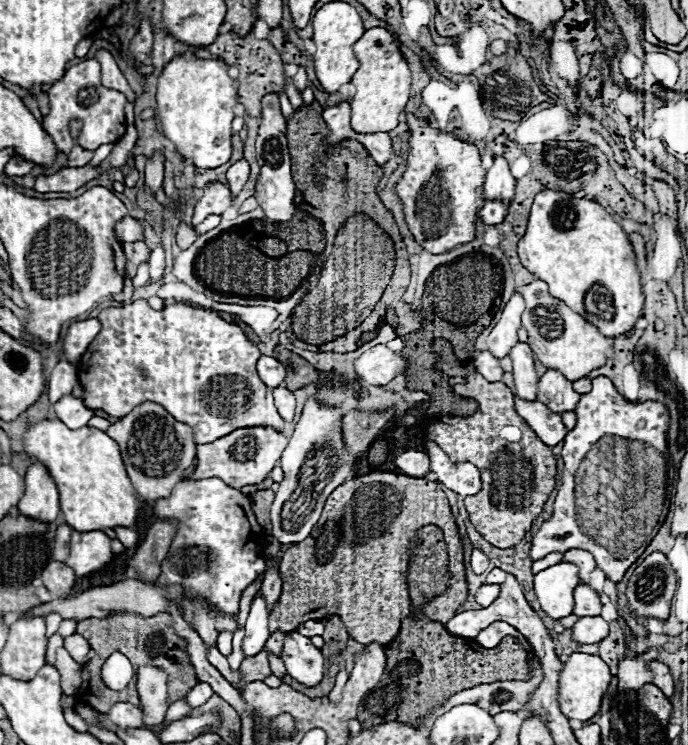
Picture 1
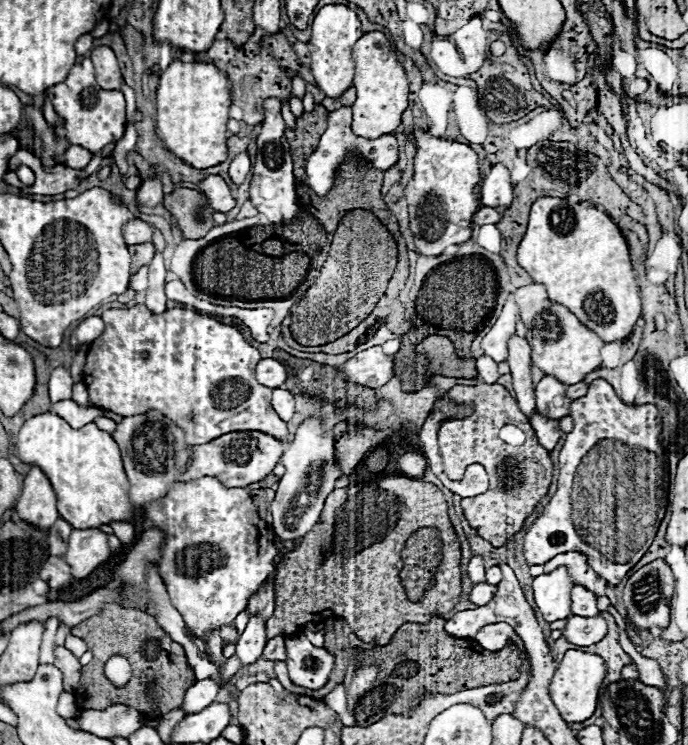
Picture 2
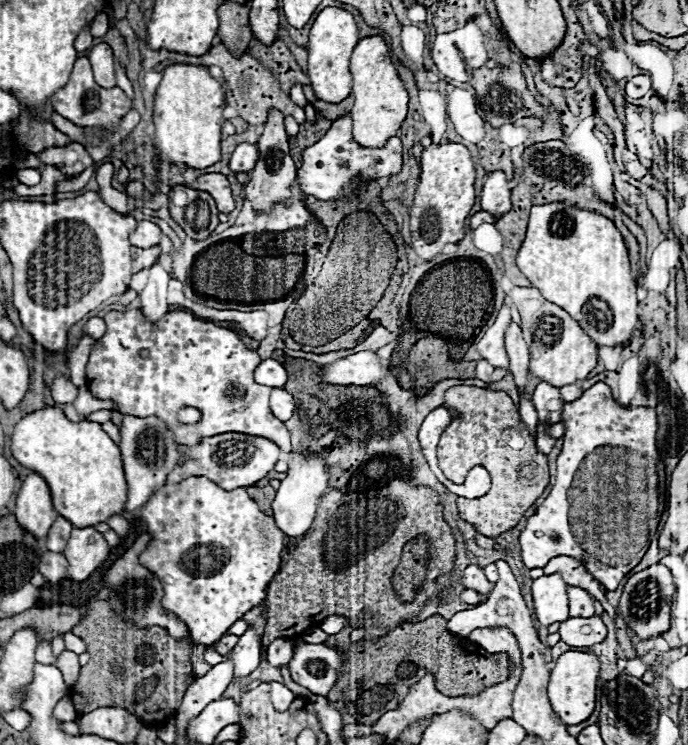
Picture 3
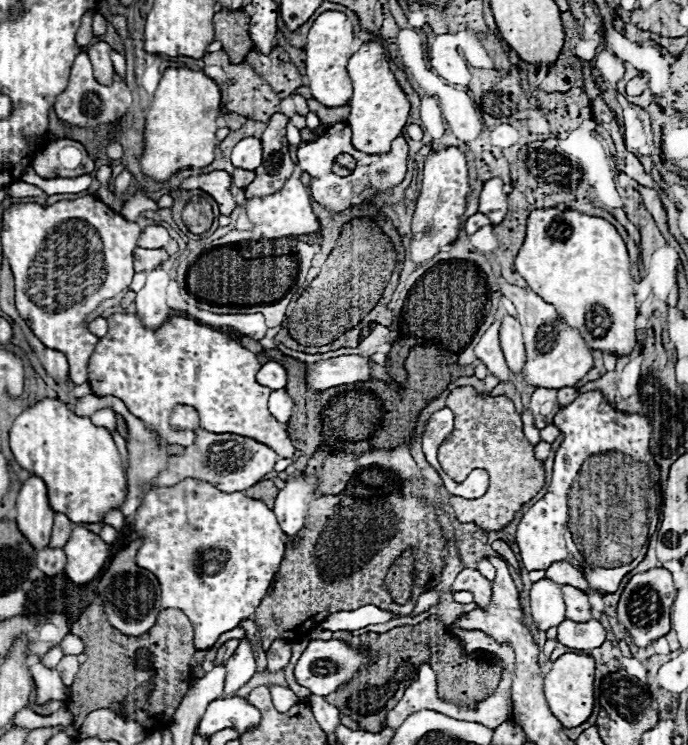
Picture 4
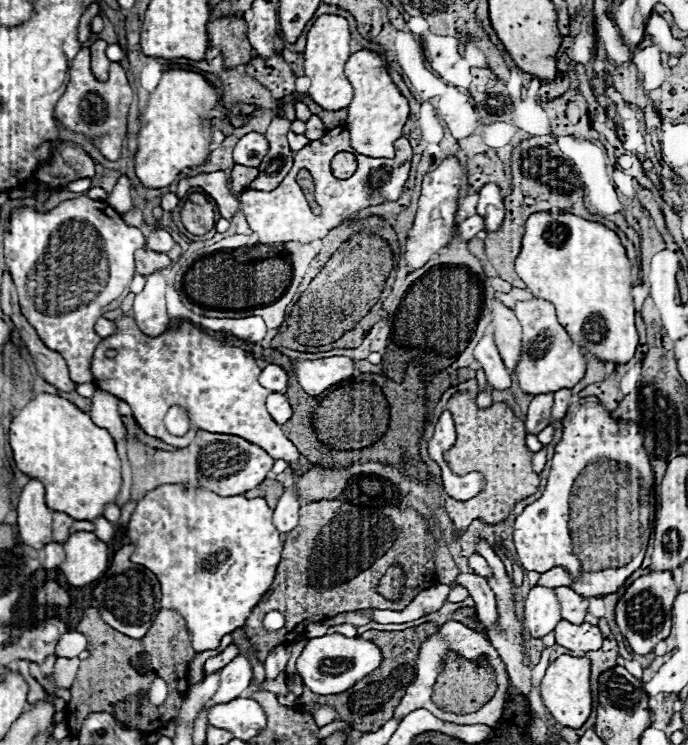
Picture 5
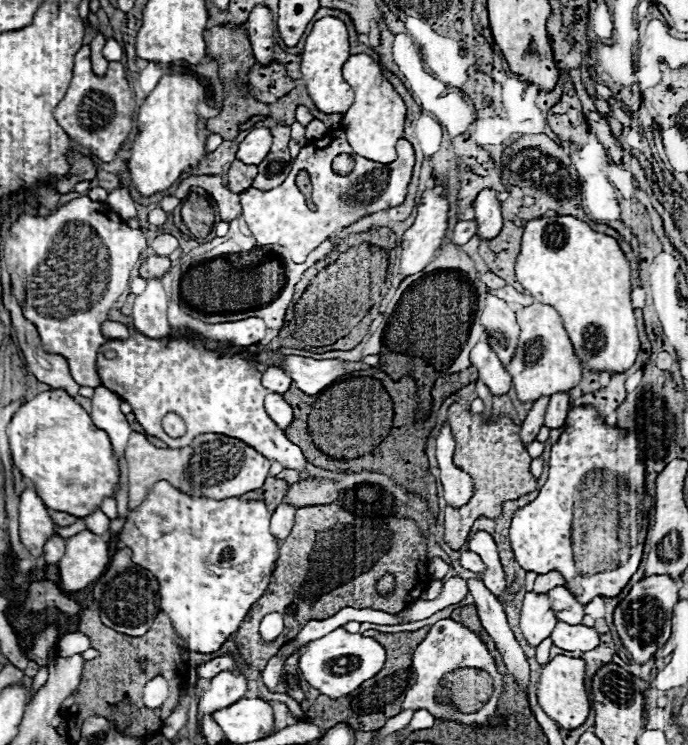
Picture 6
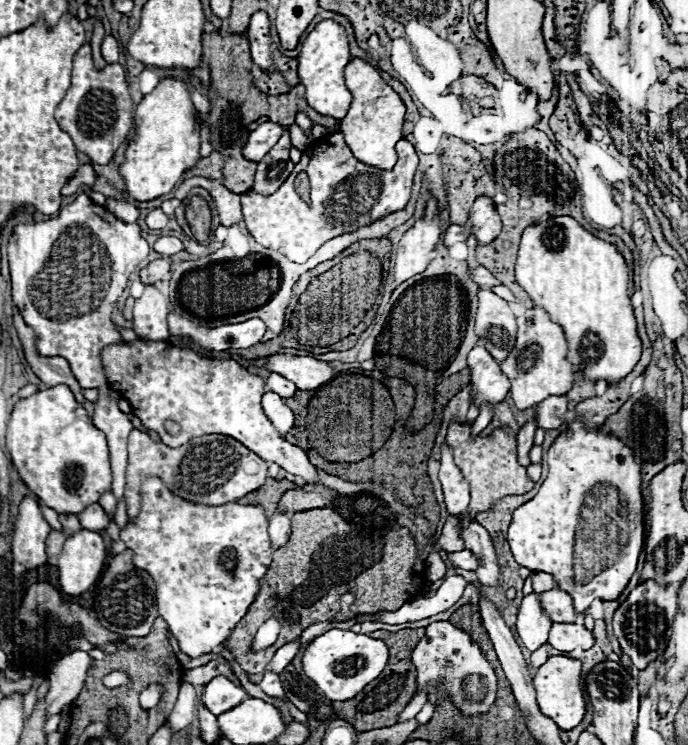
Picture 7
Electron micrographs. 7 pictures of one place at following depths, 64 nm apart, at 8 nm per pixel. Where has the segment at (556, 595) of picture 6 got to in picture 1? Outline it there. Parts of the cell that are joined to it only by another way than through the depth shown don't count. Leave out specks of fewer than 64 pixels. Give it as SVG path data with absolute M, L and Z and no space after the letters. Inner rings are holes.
M578 584L574 590L574 614L578 616L600 616L600 596L596 590L592 590L588 584Z

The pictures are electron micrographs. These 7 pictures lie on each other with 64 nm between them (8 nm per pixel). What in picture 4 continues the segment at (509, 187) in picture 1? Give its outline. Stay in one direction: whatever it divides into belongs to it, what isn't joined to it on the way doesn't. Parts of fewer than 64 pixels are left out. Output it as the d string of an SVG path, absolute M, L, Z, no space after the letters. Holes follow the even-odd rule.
M492 178L484 182L482 194L480 194L480 212L490 216L492 226L500 224L508 212L508 194L502 190L502 186L504 182L500 178Z

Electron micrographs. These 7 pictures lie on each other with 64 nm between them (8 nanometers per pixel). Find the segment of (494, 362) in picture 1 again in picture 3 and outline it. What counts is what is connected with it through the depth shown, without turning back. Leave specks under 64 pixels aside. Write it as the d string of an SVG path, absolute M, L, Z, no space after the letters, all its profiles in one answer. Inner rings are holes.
M478 360L478 366L476 366L476 378L484 380L486 384L492 382L492 372L494 372L494 366L488 362L488 360Z

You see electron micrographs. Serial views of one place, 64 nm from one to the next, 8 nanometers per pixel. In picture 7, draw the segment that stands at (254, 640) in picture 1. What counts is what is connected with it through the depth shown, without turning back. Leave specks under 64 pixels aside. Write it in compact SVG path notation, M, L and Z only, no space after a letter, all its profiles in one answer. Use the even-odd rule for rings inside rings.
M226 676L212 678L202 692L202 704L218 716L218 712L226 712L226 708L234 708L234 704L240 704L246 700L248 694L240 684L234 684Z

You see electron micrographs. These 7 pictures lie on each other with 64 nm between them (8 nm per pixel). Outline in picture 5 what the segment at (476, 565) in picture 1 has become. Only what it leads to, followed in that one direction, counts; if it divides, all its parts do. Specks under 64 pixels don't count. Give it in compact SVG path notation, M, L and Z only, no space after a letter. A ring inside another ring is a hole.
M458 574L456 578L458 586L464 586L472 600L476 602L476 614L484 624L494 624L494 620L498 618L496 612L496 600L494 600L494 592L488 586L488 580L478 576L478 574Z

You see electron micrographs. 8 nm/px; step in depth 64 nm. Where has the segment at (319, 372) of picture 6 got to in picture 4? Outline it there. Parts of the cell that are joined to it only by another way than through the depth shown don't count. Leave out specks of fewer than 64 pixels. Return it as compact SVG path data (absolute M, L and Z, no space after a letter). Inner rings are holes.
M352 354L338 356L324 362L316 362L308 366L308 384L314 390L326 390L332 386L368 382L372 378L372 358Z

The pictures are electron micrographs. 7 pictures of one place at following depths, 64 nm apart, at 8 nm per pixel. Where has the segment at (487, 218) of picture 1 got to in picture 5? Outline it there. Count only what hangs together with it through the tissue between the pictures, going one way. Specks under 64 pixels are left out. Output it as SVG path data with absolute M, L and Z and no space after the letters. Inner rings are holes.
M472 216L468 220L464 220L462 224L458 224L458 232L462 236L462 240L470 240L474 238L480 230L484 230L484 218L482 216Z

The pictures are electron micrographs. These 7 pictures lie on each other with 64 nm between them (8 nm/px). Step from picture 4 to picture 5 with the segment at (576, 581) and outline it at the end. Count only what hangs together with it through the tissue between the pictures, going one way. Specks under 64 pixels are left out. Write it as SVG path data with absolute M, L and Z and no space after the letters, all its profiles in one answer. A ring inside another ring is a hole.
M554 566L548 572L544 572L538 580L538 584L546 584L548 588L558 588L562 584L574 584L574 578L570 572L566 572L562 566Z

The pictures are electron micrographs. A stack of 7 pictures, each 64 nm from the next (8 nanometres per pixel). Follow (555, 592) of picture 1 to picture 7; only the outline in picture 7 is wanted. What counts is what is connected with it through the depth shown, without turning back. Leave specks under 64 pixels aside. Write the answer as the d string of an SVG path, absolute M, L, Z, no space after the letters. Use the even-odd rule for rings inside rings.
M538 594L524 596L524 600L520 604L520 612L518 612L516 630L528 650L536 650L538 646L546 644L552 624L554 622L542 610L540 596Z

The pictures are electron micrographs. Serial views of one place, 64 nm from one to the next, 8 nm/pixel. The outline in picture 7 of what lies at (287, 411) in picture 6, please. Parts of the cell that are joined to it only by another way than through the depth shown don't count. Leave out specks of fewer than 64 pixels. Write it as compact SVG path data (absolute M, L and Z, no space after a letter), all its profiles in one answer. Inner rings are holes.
M266 392L262 398L262 408L264 408L266 416L270 418L270 422L278 428L278 432L282 432L282 436L286 436L288 430L294 426L294 414L286 406L284 398L280 398L274 392Z

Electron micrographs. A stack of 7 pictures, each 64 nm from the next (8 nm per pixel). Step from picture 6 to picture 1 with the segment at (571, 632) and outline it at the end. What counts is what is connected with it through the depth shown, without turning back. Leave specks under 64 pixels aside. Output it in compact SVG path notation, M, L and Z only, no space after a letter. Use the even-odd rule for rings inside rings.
M584 616L572 626L572 638L580 644L596 644L608 636L608 622L600 616Z

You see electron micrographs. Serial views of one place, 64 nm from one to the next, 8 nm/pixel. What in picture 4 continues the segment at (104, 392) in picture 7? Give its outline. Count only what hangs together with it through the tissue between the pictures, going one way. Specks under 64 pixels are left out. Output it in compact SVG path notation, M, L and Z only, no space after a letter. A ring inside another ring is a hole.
M102 408L102 410L94 412L90 418L92 418L92 422L98 424L98 426L104 426L104 428L108 428L108 430L116 430L114 410L110 410L110 408Z

